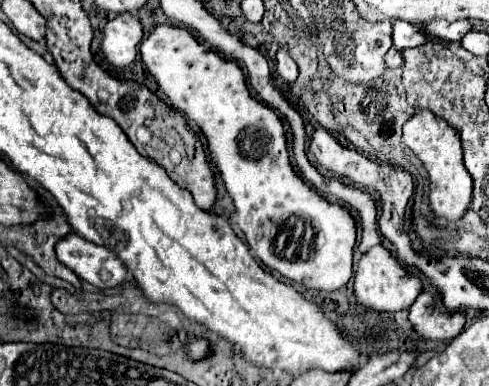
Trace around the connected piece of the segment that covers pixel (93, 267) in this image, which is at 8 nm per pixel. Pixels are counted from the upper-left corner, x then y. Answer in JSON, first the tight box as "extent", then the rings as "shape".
{"extent":[56,233,126,289],"shape":[[[76,233],[64,235],[56,243],[56,257],[80,279],[88,281],[98,289],[110,289],[122,285],[126,279],[124,265],[112,251],[92,241],[82,239]]]}

